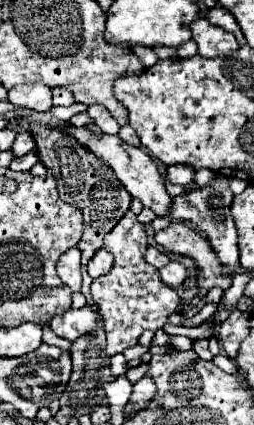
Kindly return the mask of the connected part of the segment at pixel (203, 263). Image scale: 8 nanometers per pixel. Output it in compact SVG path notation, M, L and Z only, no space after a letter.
M175 221L169 227L161 229L159 233L155 233L155 241L157 245L165 247L169 253L179 257L189 257L195 261L197 285L203 291L209 291L213 287L227 291L231 287L233 275L231 273L223 275L225 267L217 259L211 243L203 235L187 227L185 223Z

